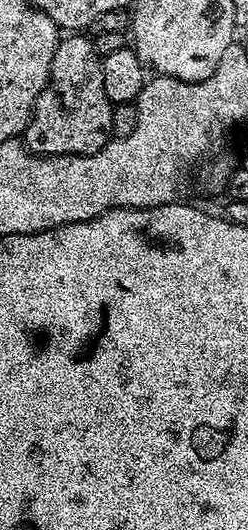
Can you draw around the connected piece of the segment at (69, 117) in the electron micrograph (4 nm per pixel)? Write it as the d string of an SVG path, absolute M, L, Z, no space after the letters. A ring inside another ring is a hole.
M72 33L61 38L54 49L52 77L47 87L36 99L32 119L24 128L22 142L35 155L93 155L110 142L112 135L113 104L106 97L102 85L102 56L94 49L92 39L84 33Z

